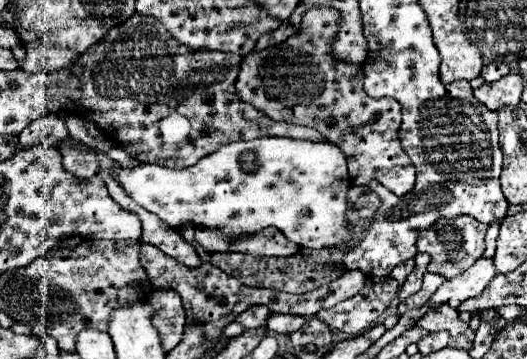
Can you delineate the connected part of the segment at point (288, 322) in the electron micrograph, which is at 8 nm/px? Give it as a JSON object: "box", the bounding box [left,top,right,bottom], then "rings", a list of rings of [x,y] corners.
{"box":[269,315,309,335],"rings":[[[273,315],[269,317],[269,329],[275,333],[283,333],[283,335],[291,335],[295,331],[299,331],[309,319],[299,317],[299,315]]]}

